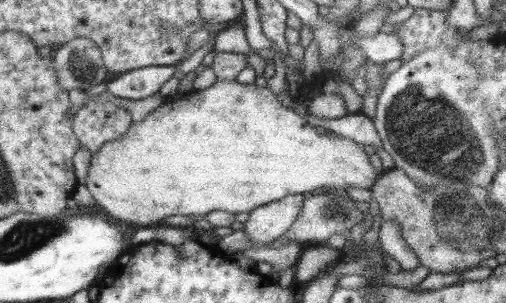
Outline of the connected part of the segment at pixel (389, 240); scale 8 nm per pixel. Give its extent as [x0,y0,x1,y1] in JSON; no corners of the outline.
[377,220,419,270]

